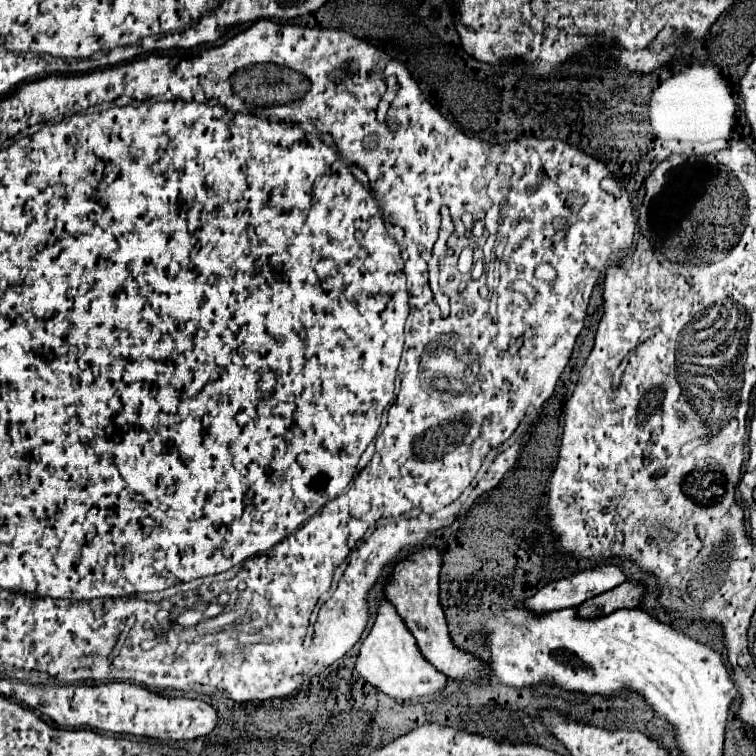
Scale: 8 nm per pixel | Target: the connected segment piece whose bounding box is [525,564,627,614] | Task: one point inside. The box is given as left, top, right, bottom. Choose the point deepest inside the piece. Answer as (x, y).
(571, 591)

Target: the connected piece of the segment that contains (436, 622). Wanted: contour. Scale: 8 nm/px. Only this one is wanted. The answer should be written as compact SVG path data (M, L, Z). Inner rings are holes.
M427 546L401 562L395 564L387 584L383 586L389 600L395 604L397 612L405 620L407 628L415 636L423 656L445 676L451 678L467 678L467 680L483 680L489 676L489 670L483 668L483 662L467 652L461 652L453 646L449 634L445 616L439 604L439 570L441 570L441 552L433 546Z

